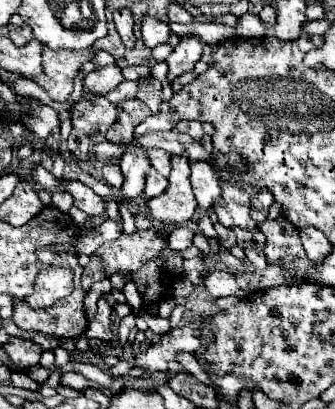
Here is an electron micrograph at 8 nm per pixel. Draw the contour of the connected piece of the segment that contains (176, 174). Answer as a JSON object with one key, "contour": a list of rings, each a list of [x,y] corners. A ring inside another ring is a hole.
{"contour":[[[172,156],[172,172],[168,176],[170,186],[164,194],[148,198],[146,206],[152,220],[162,224],[184,224],[198,208],[190,186],[190,164],[186,156]]]}

